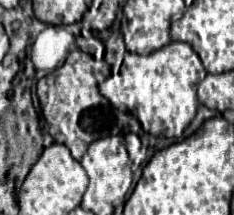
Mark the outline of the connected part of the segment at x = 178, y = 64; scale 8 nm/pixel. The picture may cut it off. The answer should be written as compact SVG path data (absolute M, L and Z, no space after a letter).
M114 32L104 45L104 61L111 67L111 73L99 84L100 93L116 109L131 112L142 124L144 132L162 138L180 138L196 116L196 86L206 74L192 46L186 42L170 42L152 54L140 56L126 51L120 32Z

